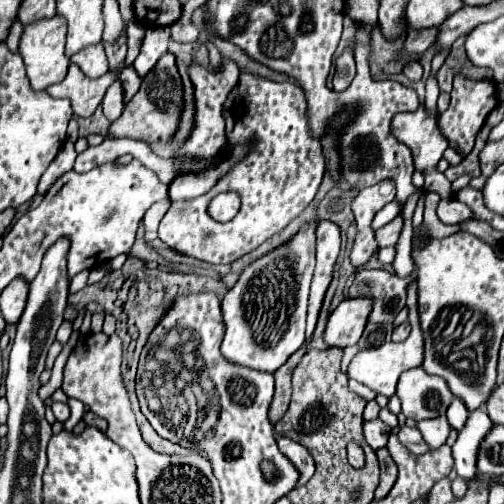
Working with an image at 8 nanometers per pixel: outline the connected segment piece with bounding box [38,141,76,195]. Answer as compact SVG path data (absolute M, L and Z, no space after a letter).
M68 141L68 143L62 147L62 151L58 153L58 157L50 163L50 167L46 169L46 173L42 175L40 185L38 185L38 193L44 195L44 193L50 189L50 185L52 185L60 175L64 175L66 171L70 171L70 169L74 167L74 159L76 159L74 143Z

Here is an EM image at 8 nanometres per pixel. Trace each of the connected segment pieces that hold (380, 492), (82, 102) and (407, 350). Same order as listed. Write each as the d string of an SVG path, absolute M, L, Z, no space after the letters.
M378 449L376 455L380 461L380 485L376 489L374 499L384 499L390 493L392 485L396 483L396 463L392 461L392 457L386 449Z
M70 63L68 67L68 75L62 83L50 85L46 89L46 93L50 97L58 97L58 99L68 99L72 103L72 111L76 117L90 117L96 107L100 105L108 85L116 79L118 73L108 71L106 75L98 77L98 79L90 79L86 77L78 65Z
M412 281L407 288L406 305L410 307L410 317L414 317L414 327L412 327L412 333L408 335L408 339L402 341L402 343L392 343L390 341L390 343L382 343L380 347L374 347L374 349L360 351L350 361L348 371L346 371L348 379L356 379L356 381L364 383L366 387L370 387L376 393L386 395L386 397L392 397L396 393L396 383L398 383L400 373L420 365L422 357L424 357L424 339L422 339L422 329L418 325L417 283Z

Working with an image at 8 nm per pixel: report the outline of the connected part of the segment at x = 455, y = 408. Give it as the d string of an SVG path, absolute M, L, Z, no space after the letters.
M454 397L454 401L450 403L450 407L448 407L448 411L446 411L446 417L448 417L450 425L452 425L456 431L460 431L460 429L464 427L464 423L466 423L466 419L468 419L468 409L466 409L466 405L462 403L462 399Z

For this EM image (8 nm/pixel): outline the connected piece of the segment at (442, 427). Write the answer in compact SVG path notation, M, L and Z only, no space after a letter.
M436 417L436 419L424 419L424 421L418 421L416 423L416 429L422 433L426 445L430 449L438 449L440 445L446 443L446 437L448 437L448 431L450 431L450 425L446 429L446 417Z

